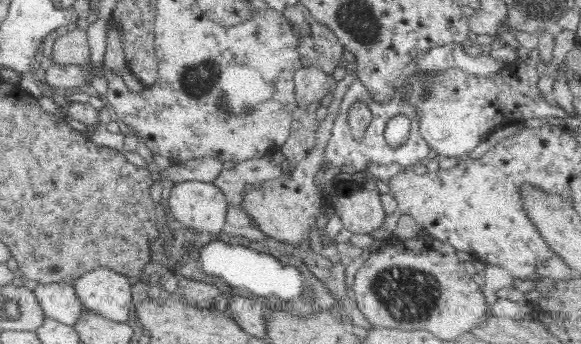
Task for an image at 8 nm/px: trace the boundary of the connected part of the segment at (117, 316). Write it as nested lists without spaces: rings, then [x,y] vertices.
[[[99,266],[77,278],[73,287],[83,308],[116,322],[128,322],[131,286],[123,272]]]

